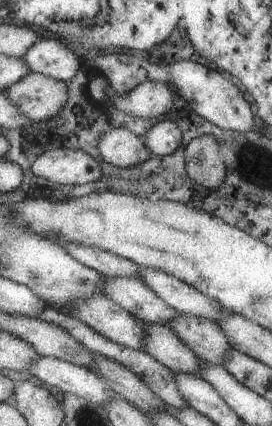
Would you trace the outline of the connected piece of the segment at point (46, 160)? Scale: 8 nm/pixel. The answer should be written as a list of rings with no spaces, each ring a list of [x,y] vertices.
[[[55,149],[36,157],[33,173],[60,186],[81,186],[103,179],[103,162],[83,150]]]

